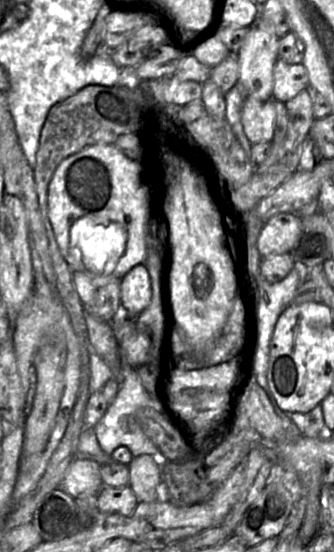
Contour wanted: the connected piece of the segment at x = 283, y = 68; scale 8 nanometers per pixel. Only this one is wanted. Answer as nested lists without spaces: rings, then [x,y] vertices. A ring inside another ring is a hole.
[[[278,59],[273,70],[273,80],[273,99],[283,103],[309,87],[308,72],[302,63],[289,64]]]

